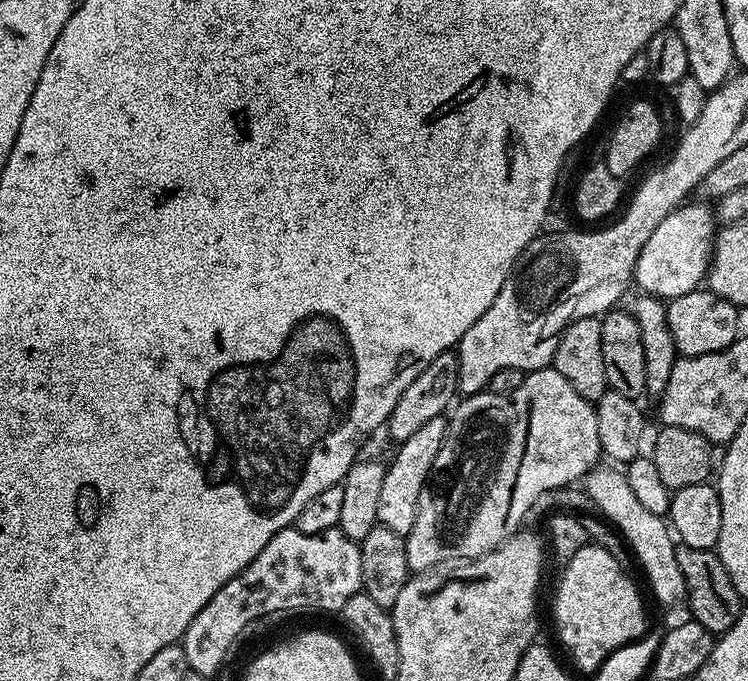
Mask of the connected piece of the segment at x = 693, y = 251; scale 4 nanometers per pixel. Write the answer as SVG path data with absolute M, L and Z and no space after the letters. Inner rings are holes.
M685 202L666 214L666 218L658 222L654 234L650 234L646 246L642 246L634 277L635 287L640 287L641 293L659 296L667 302L682 294L695 292L705 283L708 266L712 263L714 212L707 203L692 203Z

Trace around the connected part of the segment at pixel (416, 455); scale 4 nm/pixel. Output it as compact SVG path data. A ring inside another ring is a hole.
M444 416L430 418L426 426L420 427L410 438L399 441L396 457L387 461L382 491L379 492L378 523L394 530L394 534L407 537L408 531L414 526L414 518L418 510L418 498L424 489L424 483L432 473L434 458L438 458L438 450L442 446L442 438L448 429Z

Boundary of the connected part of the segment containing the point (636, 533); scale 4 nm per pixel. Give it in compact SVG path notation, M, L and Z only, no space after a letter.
M596 466L582 480L593 506L624 535L624 540L632 547L637 562L644 567L644 576L648 579L653 594L664 604L676 604L679 600L681 603L686 593L682 570L678 570L676 557L678 544L671 527L666 523L665 517L650 514L650 510L646 510L642 502L638 502L634 490L630 490L630 482L619 467L608 467L612 468Z

